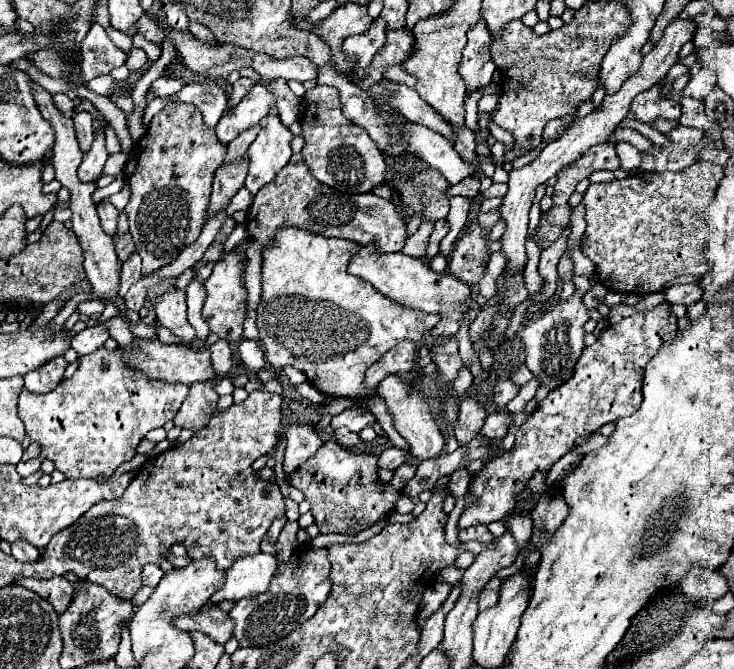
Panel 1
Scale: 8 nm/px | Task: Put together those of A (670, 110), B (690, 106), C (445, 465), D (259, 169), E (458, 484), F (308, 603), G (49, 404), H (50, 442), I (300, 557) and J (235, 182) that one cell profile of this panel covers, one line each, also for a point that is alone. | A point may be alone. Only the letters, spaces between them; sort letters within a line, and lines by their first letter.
A
B
C
D
E
F I
G H
J

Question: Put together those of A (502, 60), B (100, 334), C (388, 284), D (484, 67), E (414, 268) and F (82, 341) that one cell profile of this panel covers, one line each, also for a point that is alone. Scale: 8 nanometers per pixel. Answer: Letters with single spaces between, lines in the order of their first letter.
A
B F
C E
D

